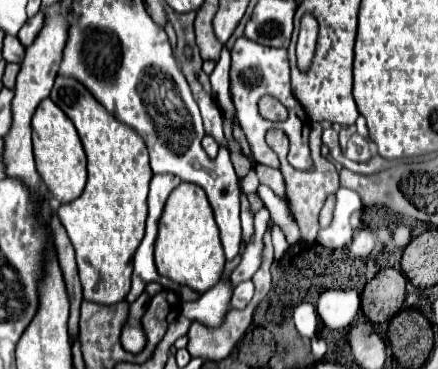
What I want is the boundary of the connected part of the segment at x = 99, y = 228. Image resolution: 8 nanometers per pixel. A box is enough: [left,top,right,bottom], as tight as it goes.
[51,77,153,305]

